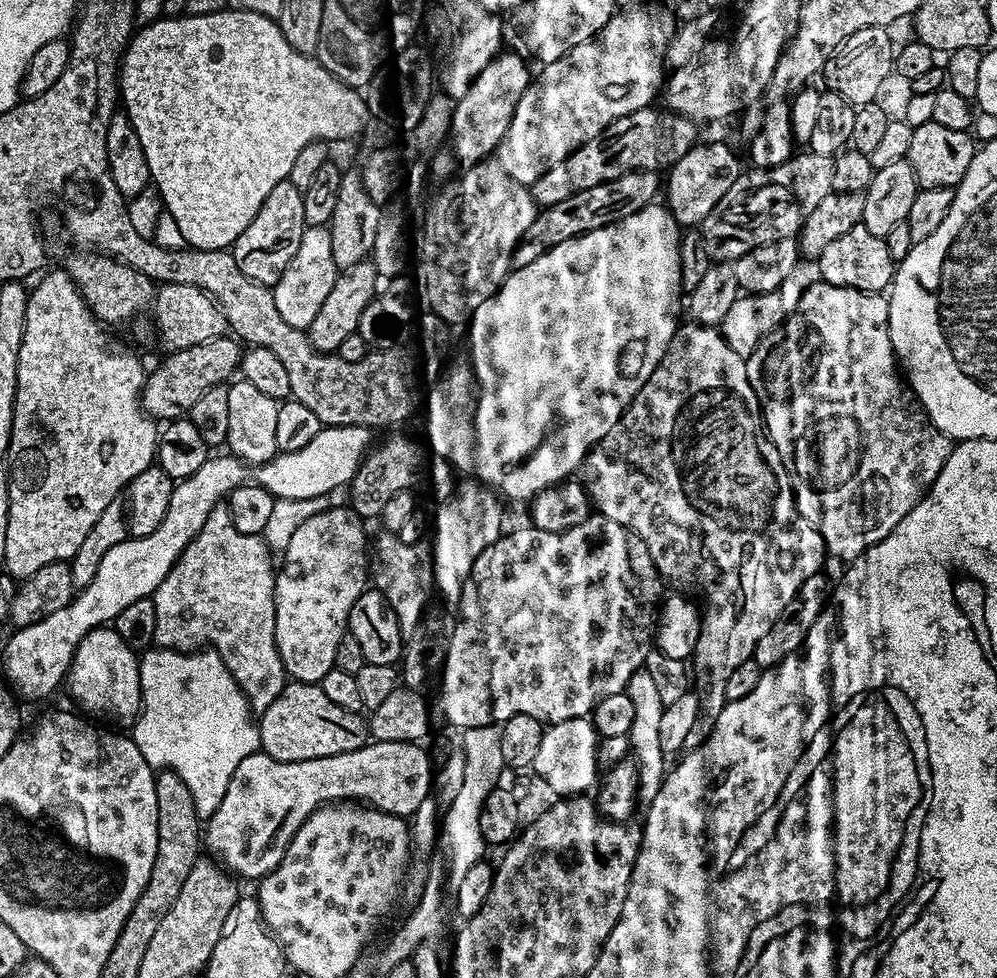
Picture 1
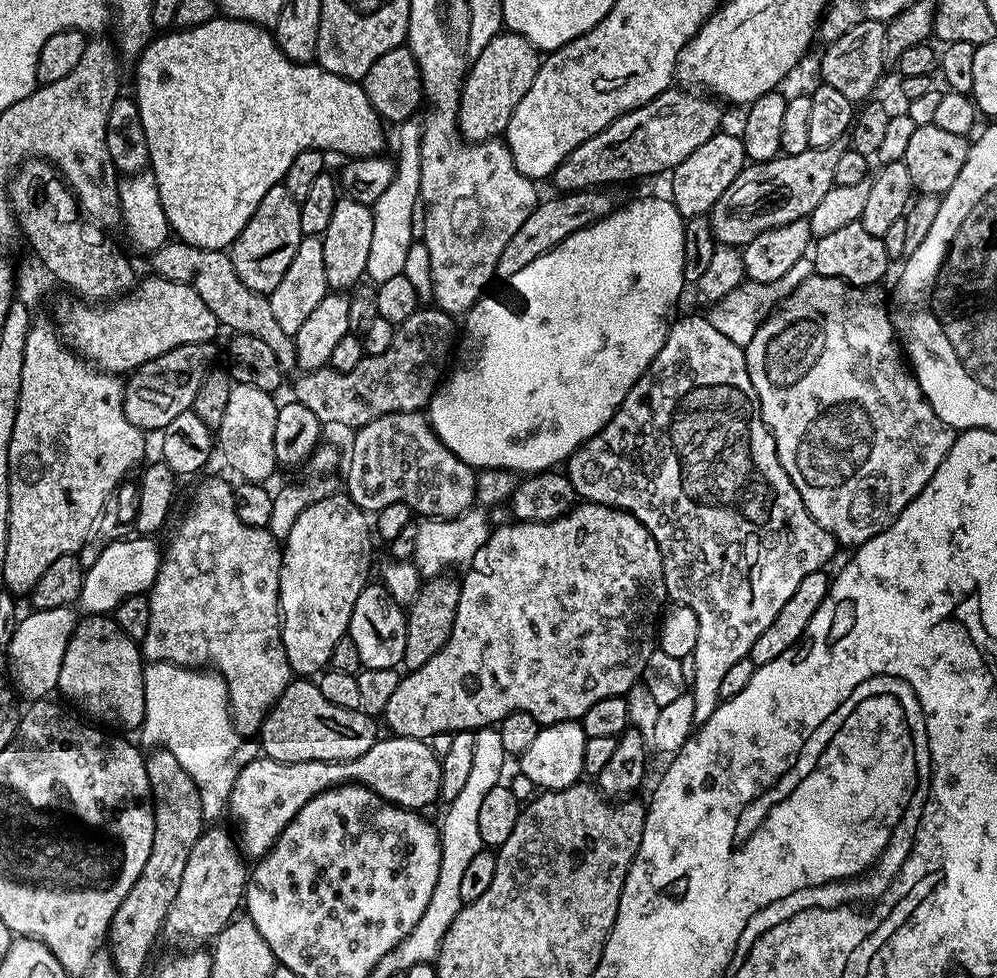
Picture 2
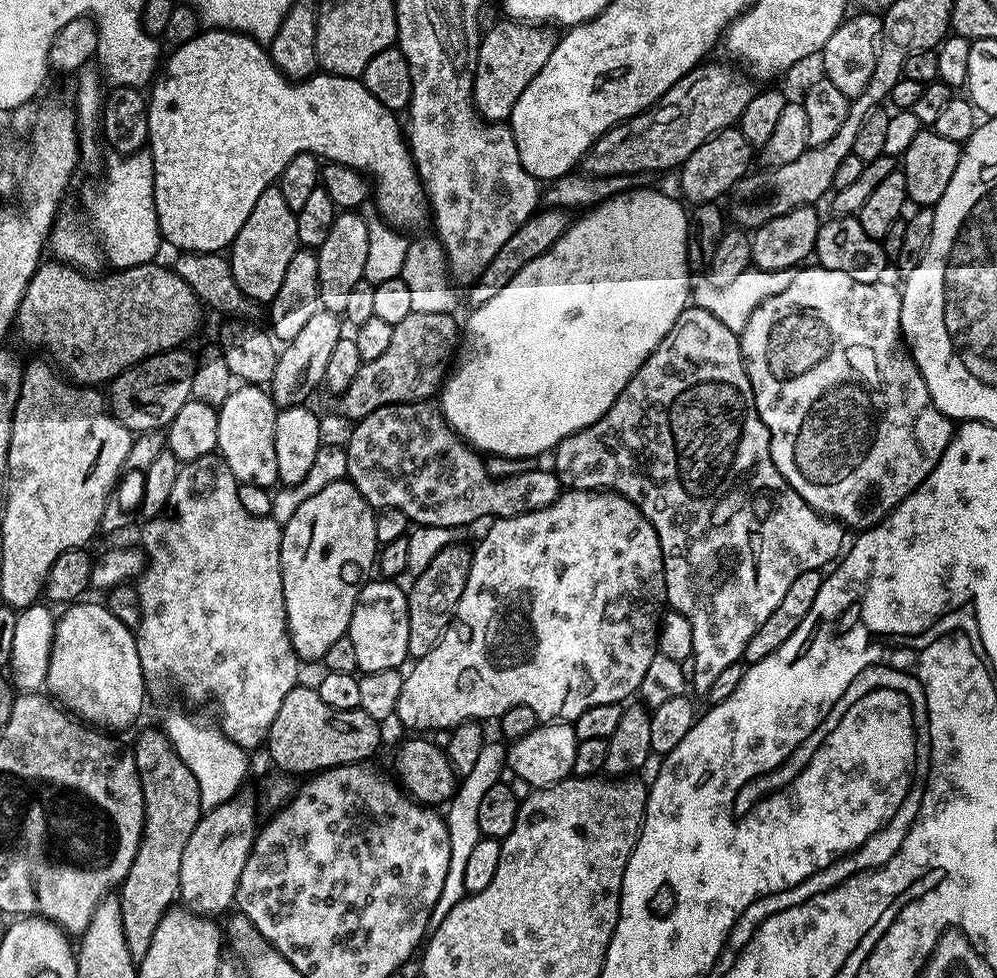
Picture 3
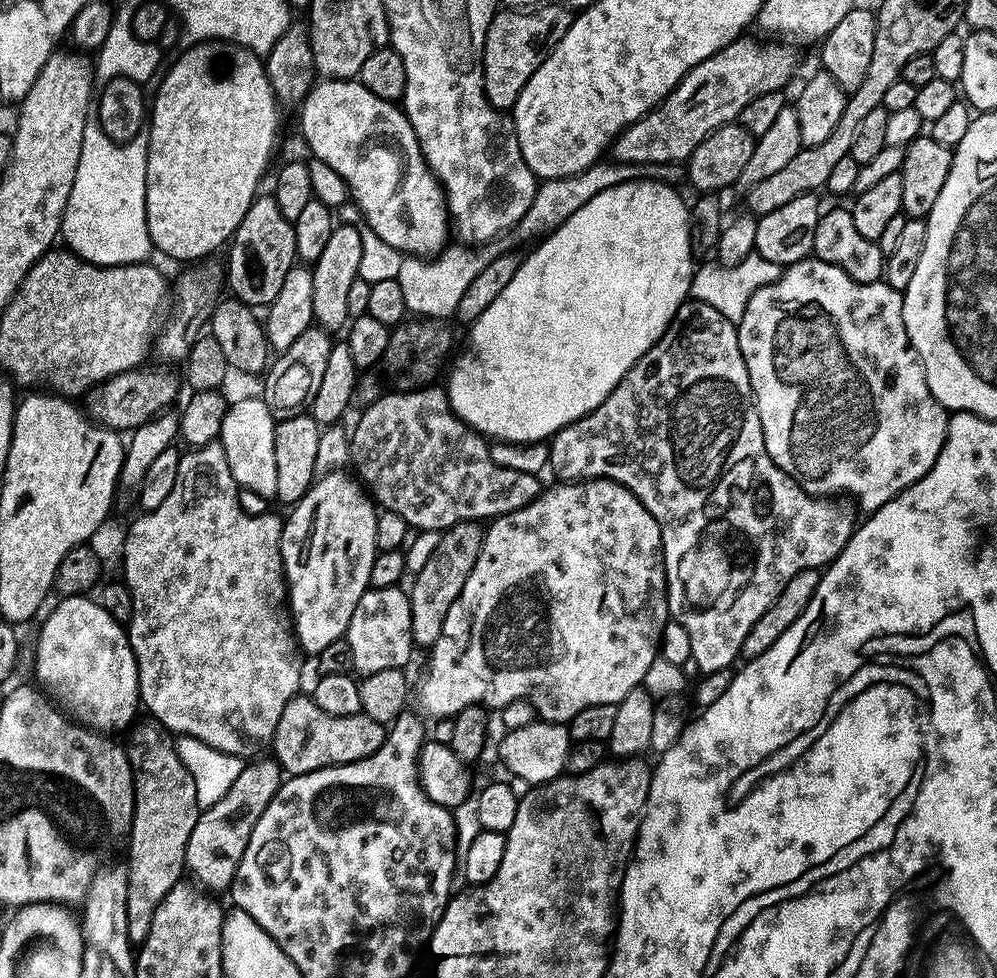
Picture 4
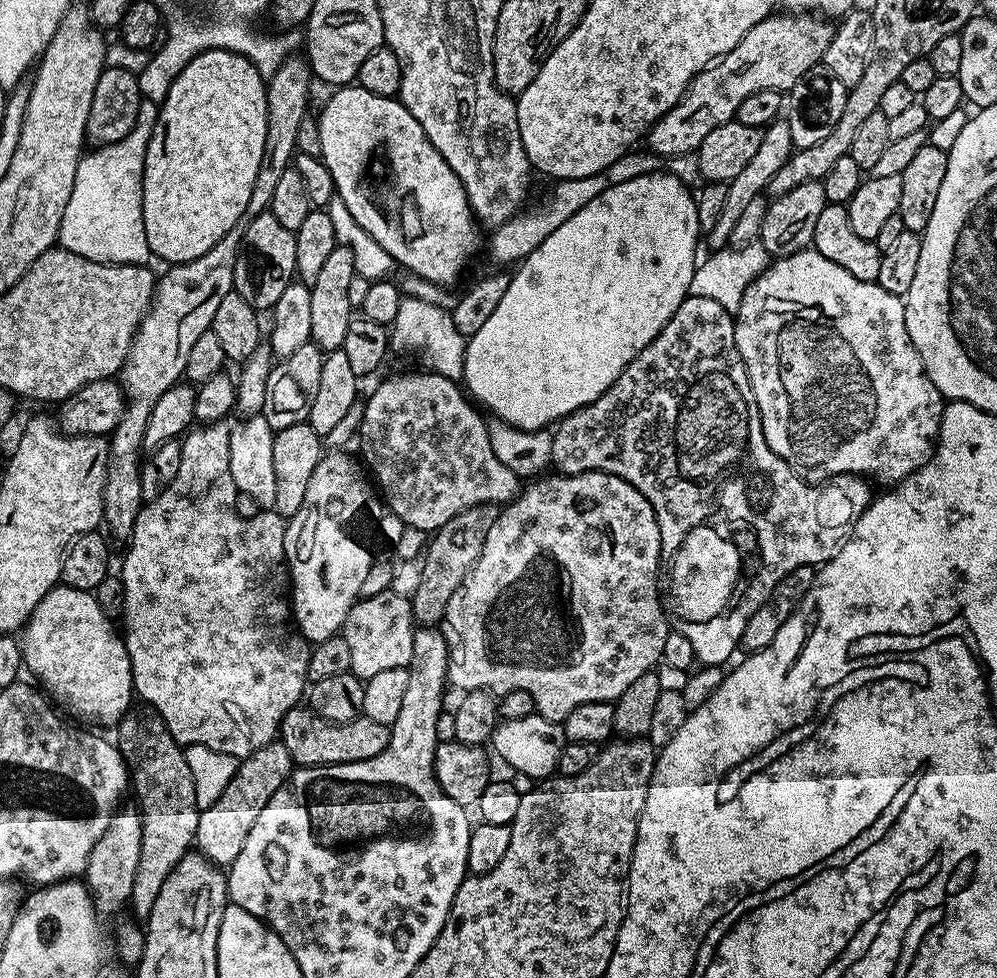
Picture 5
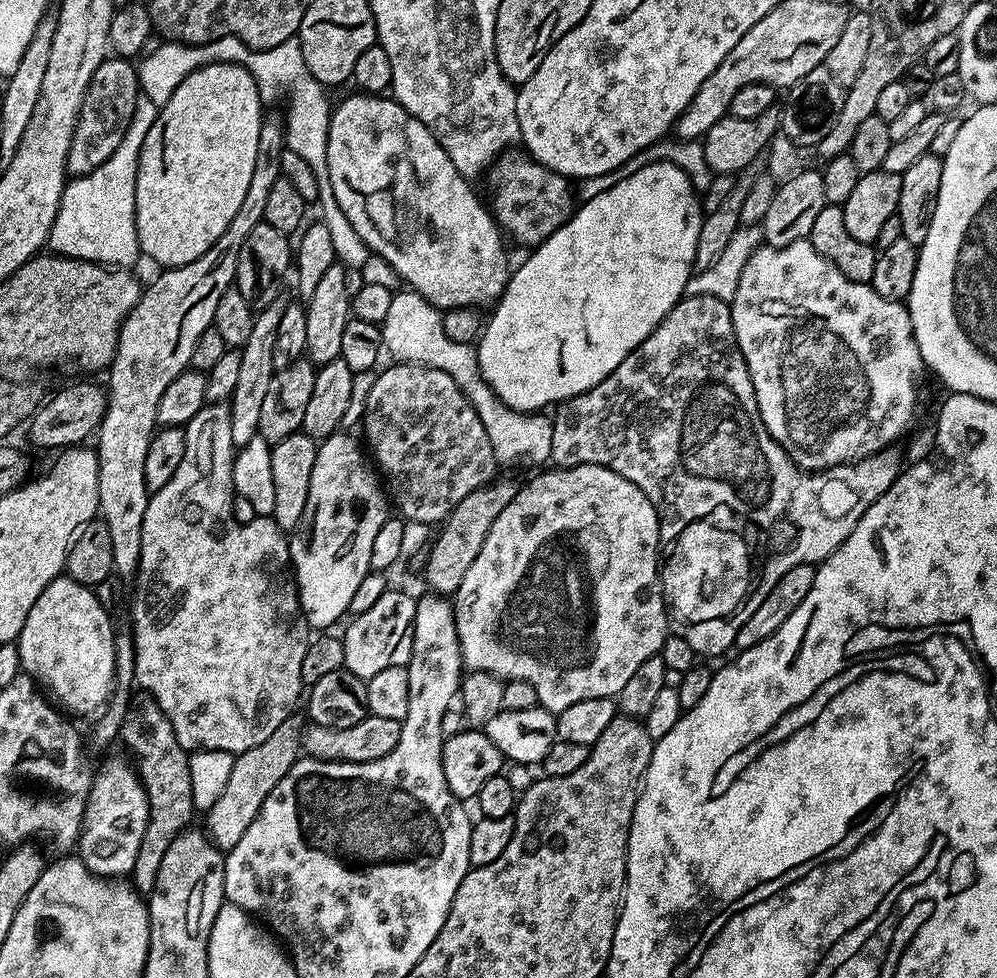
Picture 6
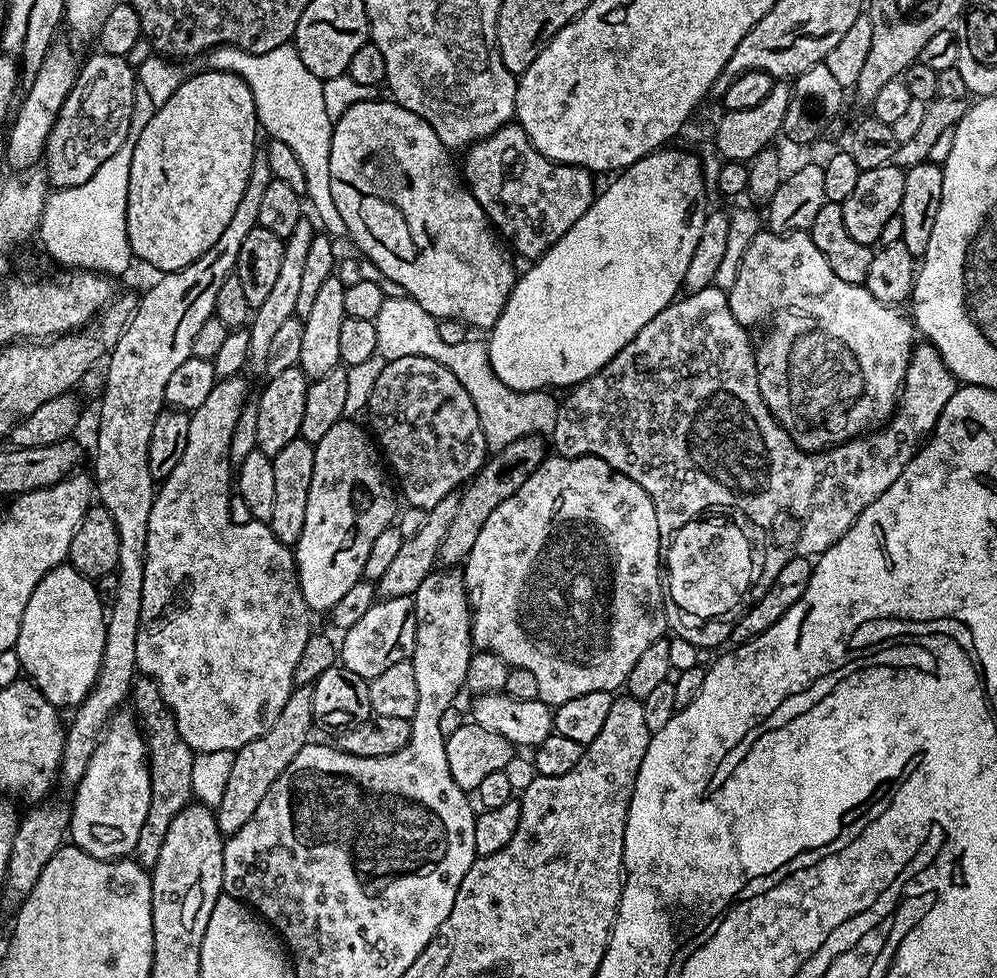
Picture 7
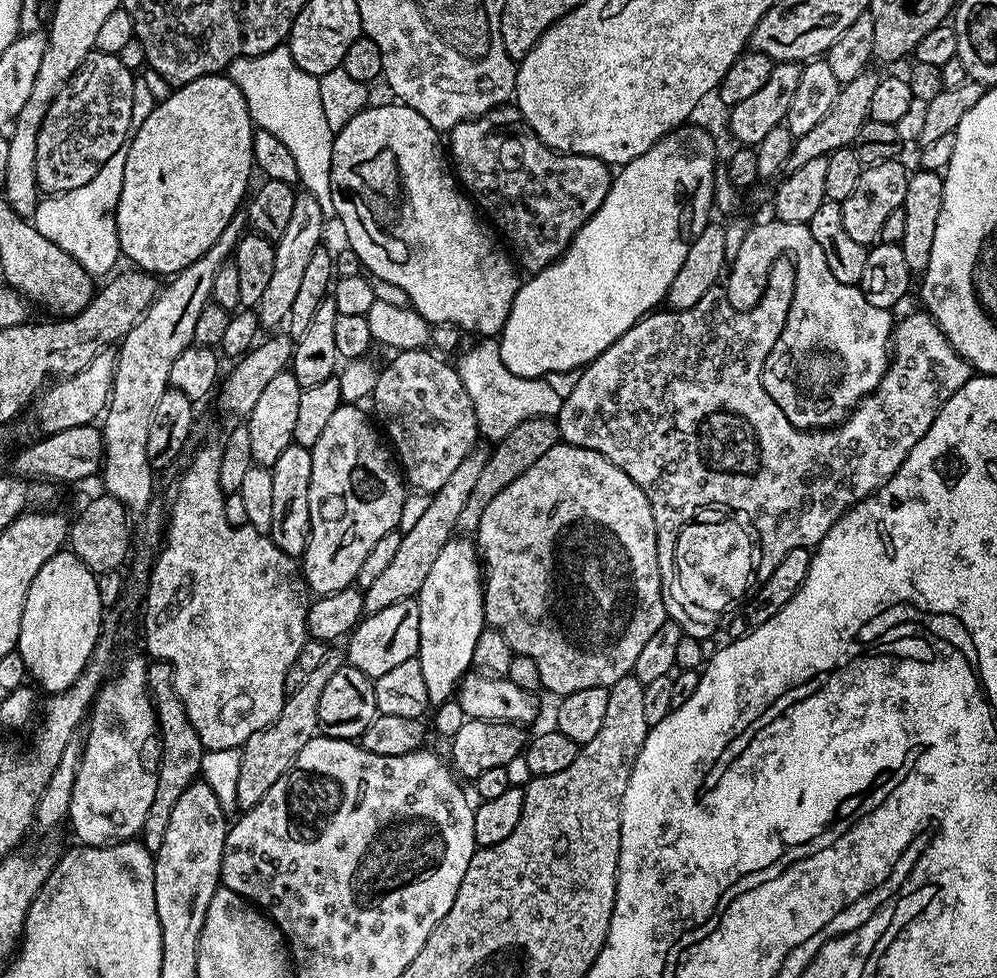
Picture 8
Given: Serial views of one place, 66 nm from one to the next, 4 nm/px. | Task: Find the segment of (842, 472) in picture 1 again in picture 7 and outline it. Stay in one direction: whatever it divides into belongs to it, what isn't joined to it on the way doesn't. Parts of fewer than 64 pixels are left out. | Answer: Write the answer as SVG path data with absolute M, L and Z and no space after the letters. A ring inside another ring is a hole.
M761 230L754 238L754 242L750 242L750 246L746 246L746 254L742 254L742 262L738 266L738 278L734 278L734 286L730 286L726 291L734 318L747 329L755 329L755 324L768 324L772 320L772 329L768 332L768 348L760 348L756 357L760 393L766 397L772 416L787 430L792 441L802 451L823 452L837 444L879 429L888 423L892 413L897 411L900 389L904 387L904 375L908 369L908 360L912 357L913 321L907 315L900 316L901 309L899 307L878 302L878 298L874 298L874 294L870 294L870 290L863 284L842 282L842 278L838 278L838 274L834 274L834 270L830 270L830 262L826 262L822 250L818 250L818 246L814 246L808 232L781 234L771 230ZM810 360L816 360L816 368L808 368Z

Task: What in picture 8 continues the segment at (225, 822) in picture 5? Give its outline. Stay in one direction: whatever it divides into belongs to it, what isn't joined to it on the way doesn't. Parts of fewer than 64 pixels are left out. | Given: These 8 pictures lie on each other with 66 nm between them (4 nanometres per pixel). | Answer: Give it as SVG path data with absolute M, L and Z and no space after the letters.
M329 651L322 658L322 662L316 668L309 668L304 673L304 681L298 687L291 689L290 695L285 699L278 718L268 728L258 730L246 738L246 742L240 748L240 773L238 774L238 792L236 807L240 810L253 808L286 774L286 770L292 766L294 758L298 758L298 750L306 746L312 737L317 735L320 723L318 722L318 698L322 698L322 689L326 682L341 668L342 656Z

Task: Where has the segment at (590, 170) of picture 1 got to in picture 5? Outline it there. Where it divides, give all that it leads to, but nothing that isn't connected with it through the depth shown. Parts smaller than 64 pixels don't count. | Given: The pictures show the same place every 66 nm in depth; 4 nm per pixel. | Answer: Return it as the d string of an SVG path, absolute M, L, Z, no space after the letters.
M781 11L767 16L754 26L725 56L708 65L688 83L688 89L675 106L649 130L647 151L663 158L695 153L702 138L718 126L736 119L738 106L750 94L770 90L787 93L804 75L813 71L823 61L826 46L834 38L836 24L831 19L810 12Z

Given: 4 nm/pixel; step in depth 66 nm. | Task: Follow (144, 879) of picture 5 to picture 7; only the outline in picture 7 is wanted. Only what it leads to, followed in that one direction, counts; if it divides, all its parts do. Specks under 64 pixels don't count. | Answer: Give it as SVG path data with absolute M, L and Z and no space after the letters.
M141 675L135 681L131 704L131 711L144 736L144 745L148 748L150 770L150 810L146 810L146 822L142 822L142 834L138 834L134 856L145 868L151 870L158 862L162 842L166 839L166 830L170 830L170 822L174 822L174 818L178 818L180 811L193 799L194 753L190 746L186 746L182 734L178 734L174 714L160 697L160 687L155 680Z

